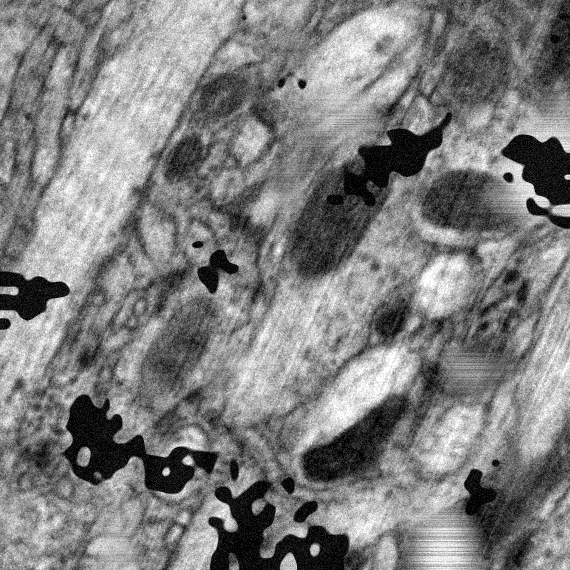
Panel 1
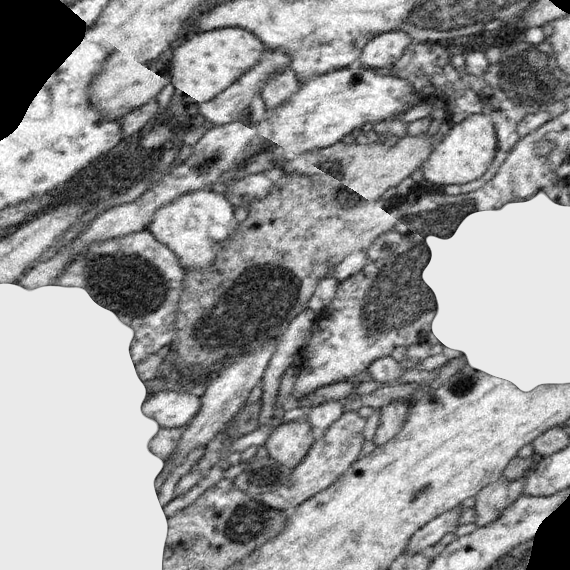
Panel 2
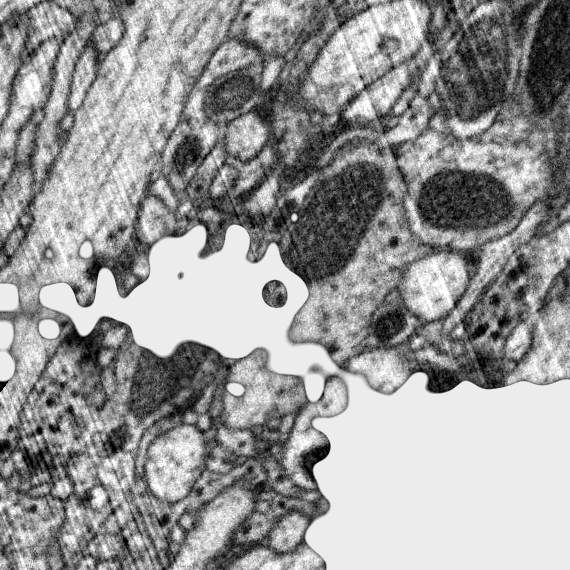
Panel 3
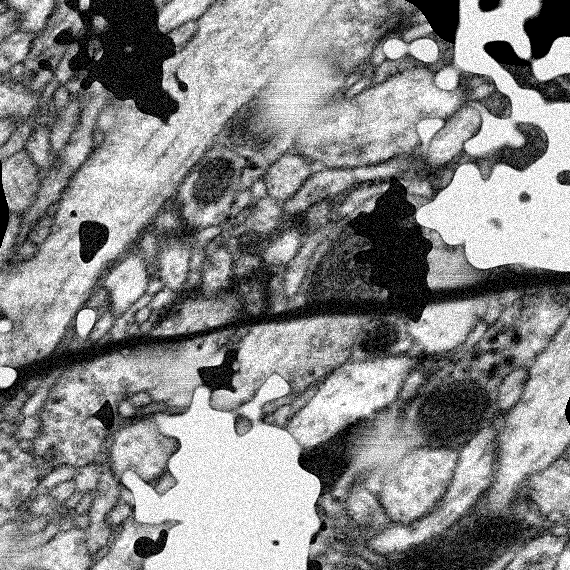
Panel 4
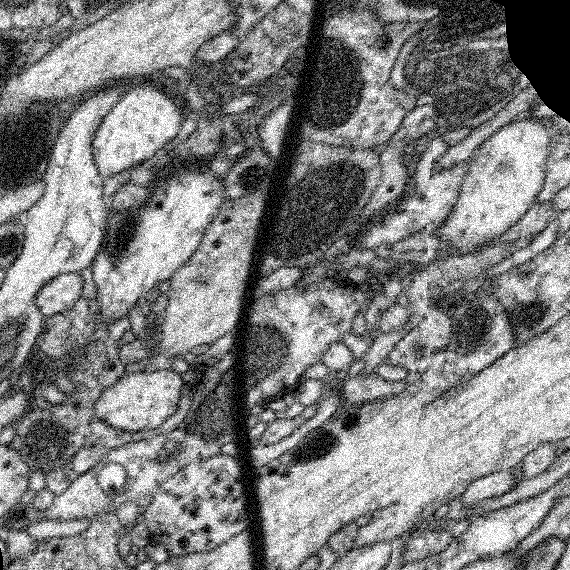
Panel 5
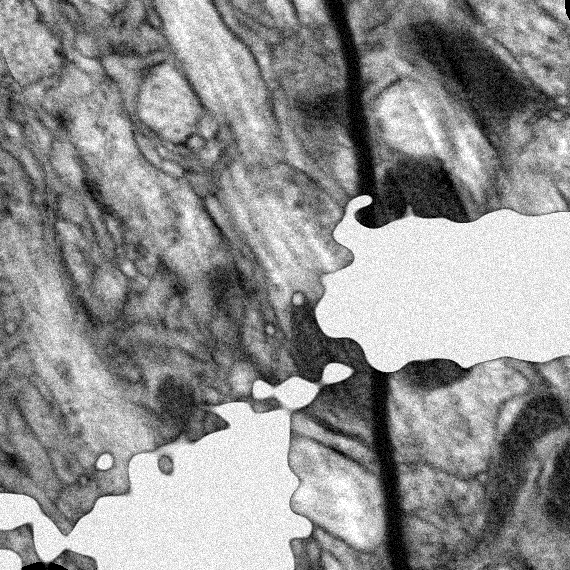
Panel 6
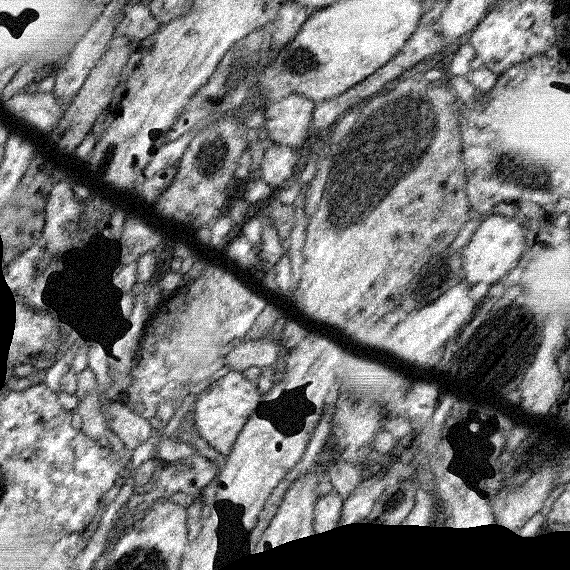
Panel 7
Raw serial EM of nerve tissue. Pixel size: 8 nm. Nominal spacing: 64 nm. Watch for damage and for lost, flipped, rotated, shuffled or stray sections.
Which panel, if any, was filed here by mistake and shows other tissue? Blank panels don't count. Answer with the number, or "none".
none

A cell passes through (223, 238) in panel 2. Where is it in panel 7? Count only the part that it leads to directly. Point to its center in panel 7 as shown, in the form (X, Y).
(498, 246)

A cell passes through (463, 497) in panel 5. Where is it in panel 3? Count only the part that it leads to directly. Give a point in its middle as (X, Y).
(85, 71)

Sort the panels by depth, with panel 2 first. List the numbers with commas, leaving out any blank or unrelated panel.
2, 5, 3, 1, 4, 6, 7

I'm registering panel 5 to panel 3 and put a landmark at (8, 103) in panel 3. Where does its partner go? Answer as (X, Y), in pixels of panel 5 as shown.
(482, 557)

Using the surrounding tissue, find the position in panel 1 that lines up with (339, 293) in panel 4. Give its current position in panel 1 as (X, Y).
(325, 239)

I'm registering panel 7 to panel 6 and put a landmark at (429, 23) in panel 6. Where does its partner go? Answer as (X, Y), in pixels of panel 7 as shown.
(518, 483)

